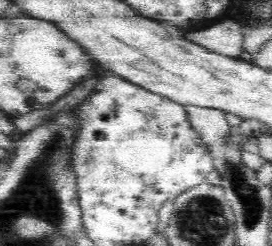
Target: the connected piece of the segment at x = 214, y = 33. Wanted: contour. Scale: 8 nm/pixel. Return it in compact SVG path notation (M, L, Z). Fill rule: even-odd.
M225 17L221 24L215 24L207 30L199 30L187 34L185 38L197 42L205 48L228 57L238 57L243 54L243 34L241 25Z

